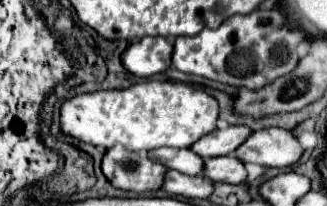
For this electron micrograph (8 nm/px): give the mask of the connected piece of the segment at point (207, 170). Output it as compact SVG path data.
M224 155L224 157L212 157L204 163L204 177L208 177L210 181L218 183L244 183L246 181L246 167L244 163L238 159L238 157L230 157L230 155Z

